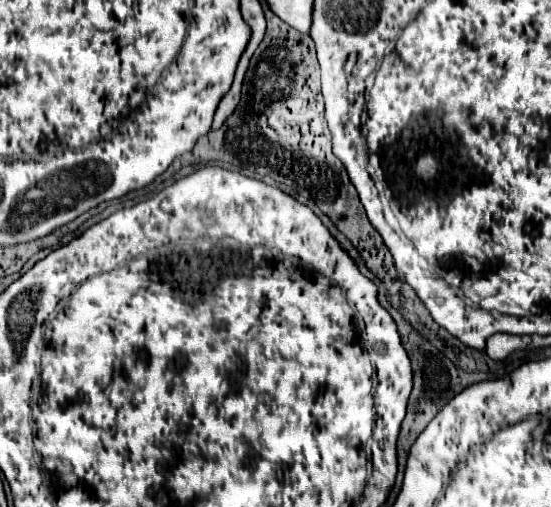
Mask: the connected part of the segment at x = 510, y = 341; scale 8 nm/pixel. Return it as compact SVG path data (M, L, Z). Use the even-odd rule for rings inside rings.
M495 334L487 342L487 356L493 360L503 360L515 350L525 350L529 348L531 338L529 336L511 336L511 334Z

